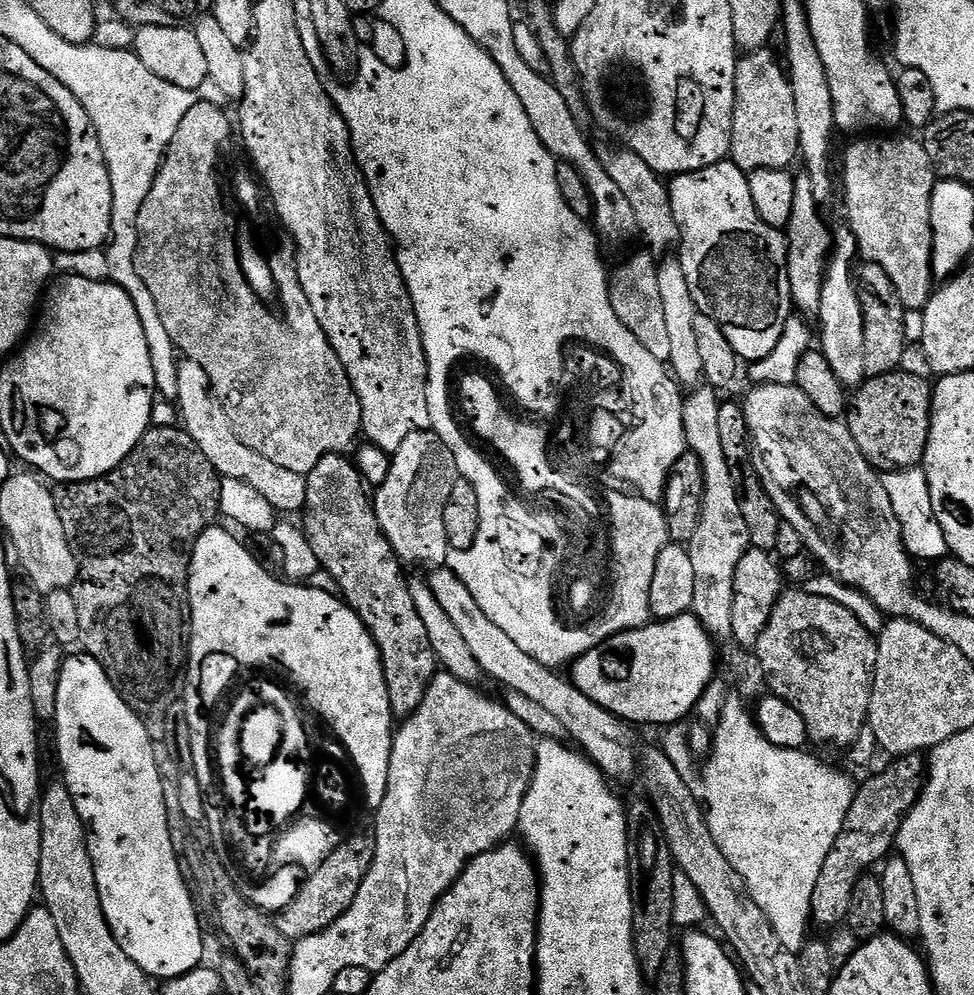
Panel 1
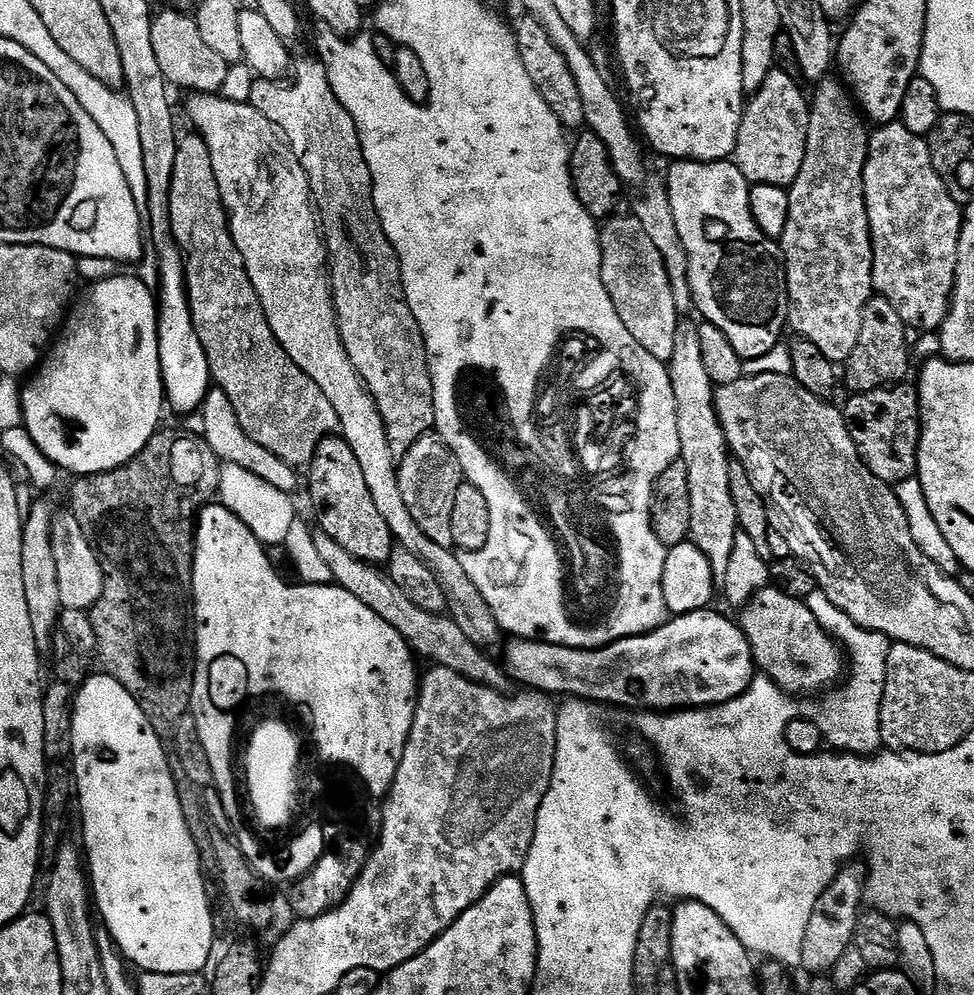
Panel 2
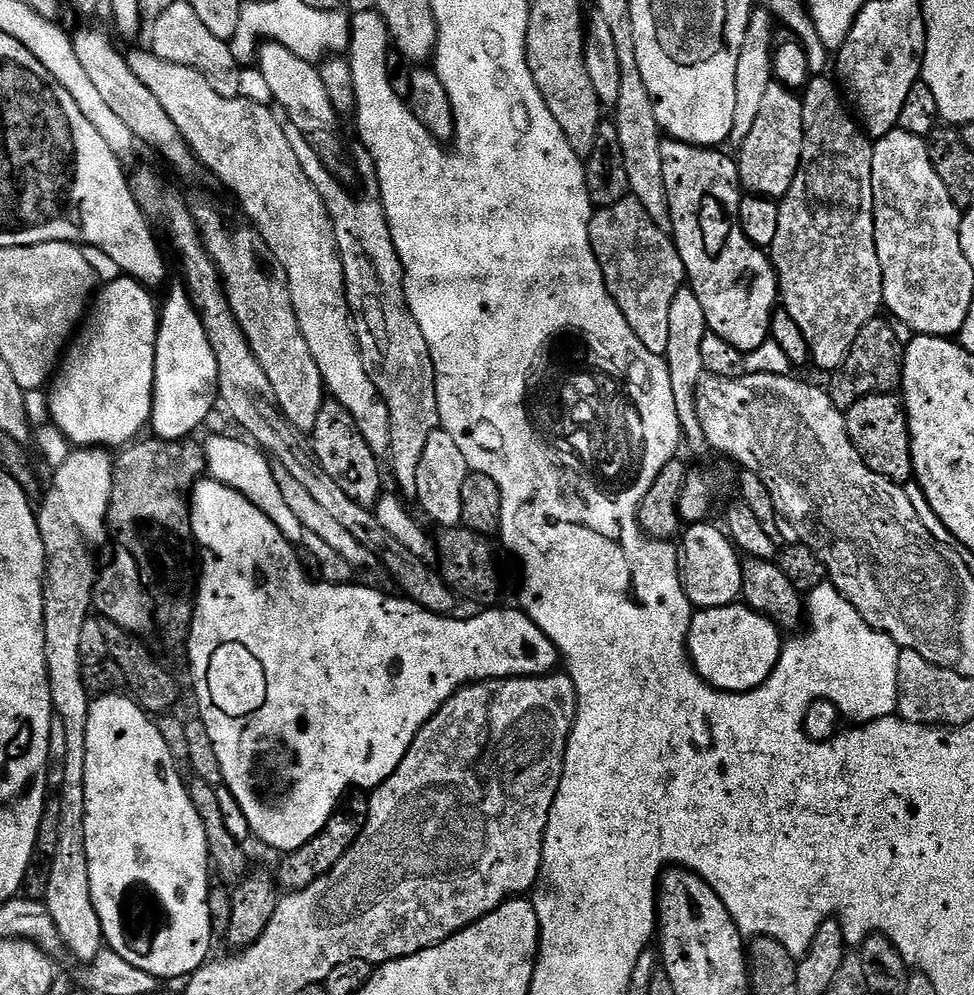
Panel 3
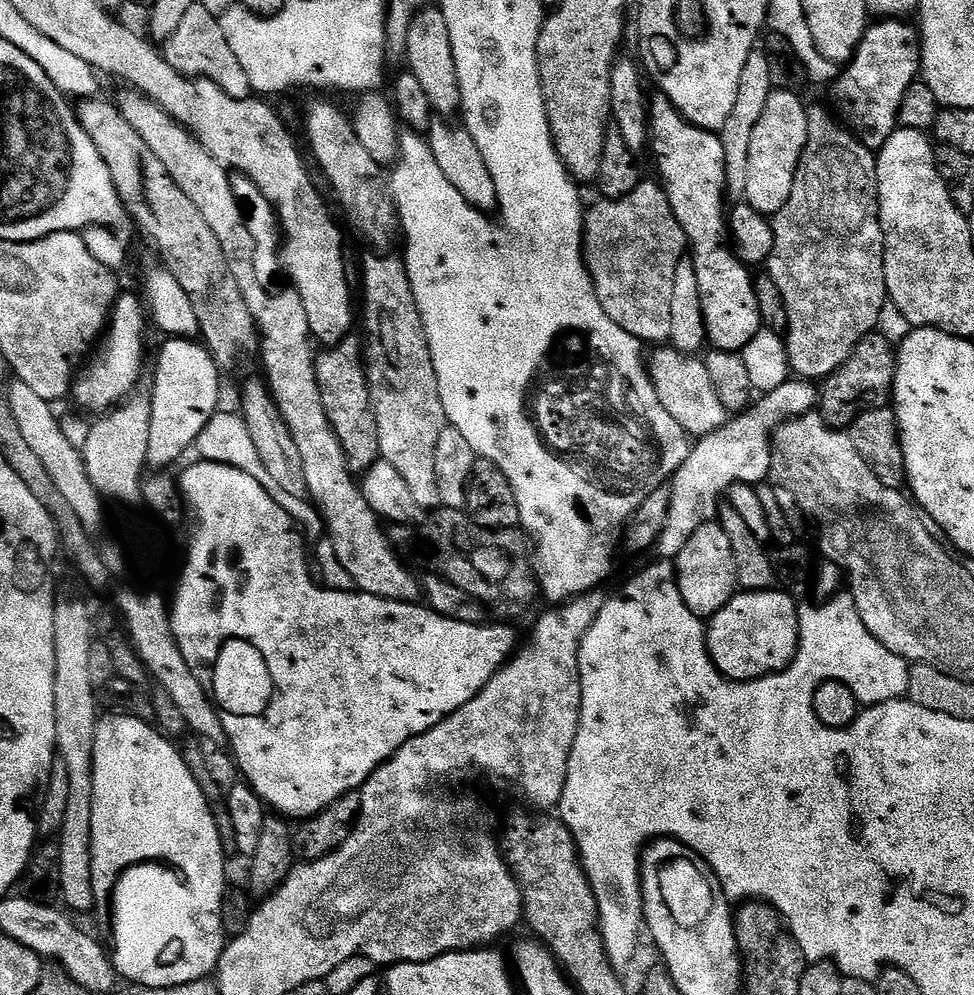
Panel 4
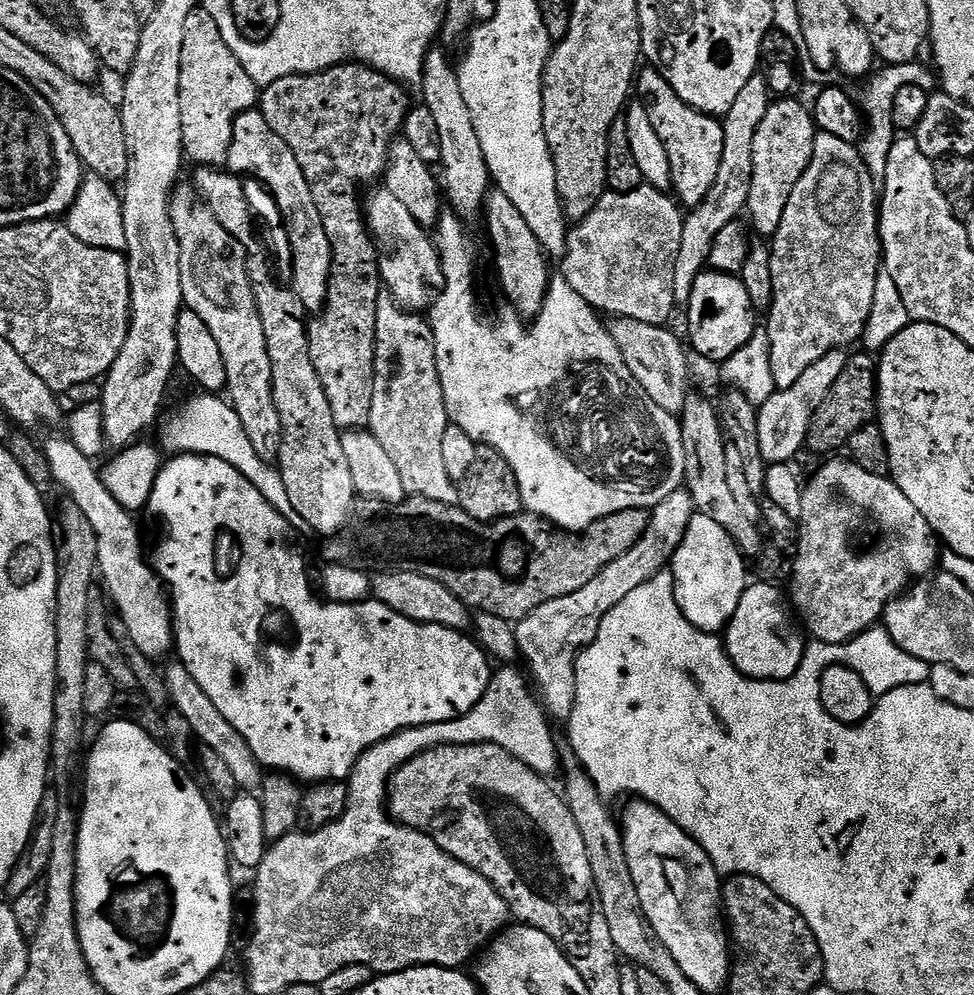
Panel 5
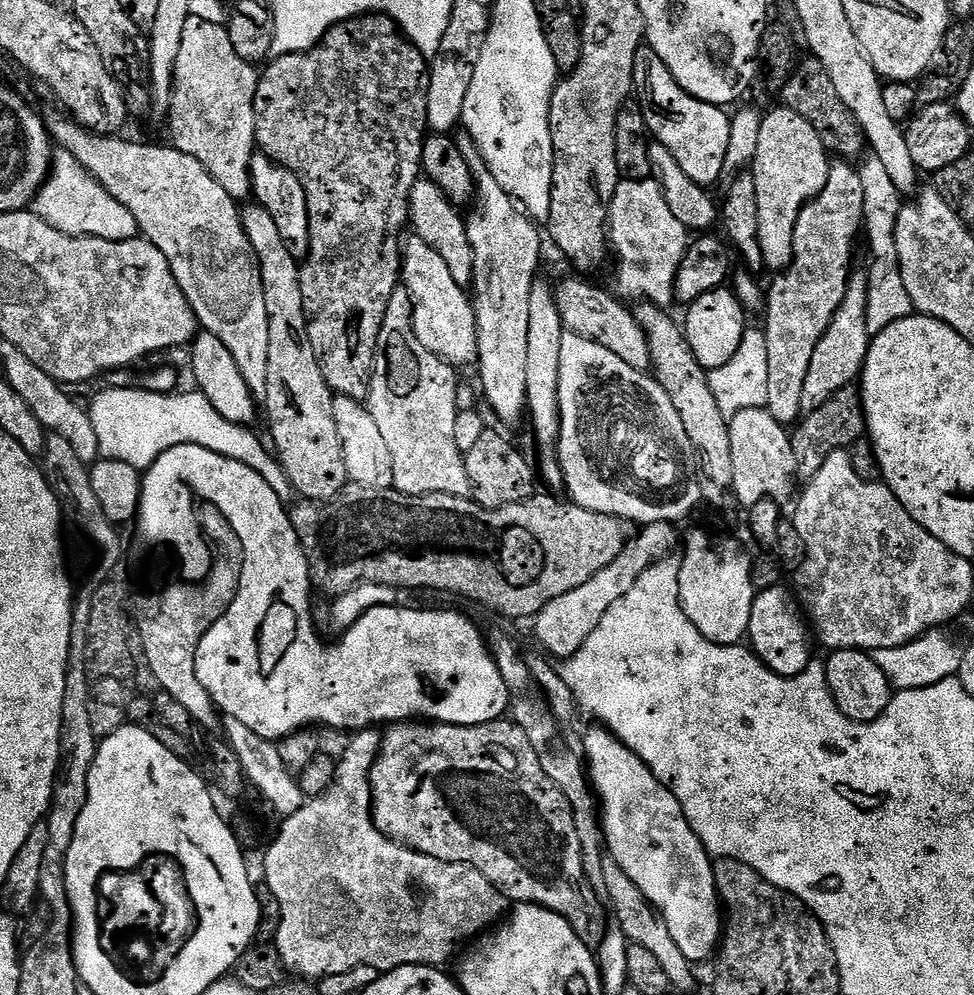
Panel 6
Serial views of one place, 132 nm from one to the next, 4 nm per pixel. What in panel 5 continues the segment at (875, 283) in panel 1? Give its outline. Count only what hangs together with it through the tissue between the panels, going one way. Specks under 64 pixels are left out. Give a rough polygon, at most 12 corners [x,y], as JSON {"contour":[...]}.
{"contour":[[875,355],[848,356],[810,422],[807,451],[836,454],[878,412]]}

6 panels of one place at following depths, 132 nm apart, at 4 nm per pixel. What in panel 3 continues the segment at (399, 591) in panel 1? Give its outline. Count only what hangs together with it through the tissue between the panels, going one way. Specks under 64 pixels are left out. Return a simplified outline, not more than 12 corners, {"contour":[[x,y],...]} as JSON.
{"contour":[[336,399],[310,433],[322,470],[371,509],[382,495],[378,458]]}

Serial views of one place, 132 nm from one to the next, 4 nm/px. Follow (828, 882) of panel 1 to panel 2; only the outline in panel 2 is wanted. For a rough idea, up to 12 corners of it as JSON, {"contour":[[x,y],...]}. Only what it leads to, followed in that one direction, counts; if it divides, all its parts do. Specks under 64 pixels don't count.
{"contour":[[849,862],[826,886],[806,934],[800,968],[831,973],[853,947],[866,900],[866,868]]}

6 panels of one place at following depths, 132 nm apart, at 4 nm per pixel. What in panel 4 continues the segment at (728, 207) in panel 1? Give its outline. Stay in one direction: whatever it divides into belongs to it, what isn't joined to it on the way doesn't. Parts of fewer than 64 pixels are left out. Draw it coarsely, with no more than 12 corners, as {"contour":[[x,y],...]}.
{"contour":[[662,94],[650,152],[690,245],[707,343],[743,353],[762,325],[726,242],[726,153]]}

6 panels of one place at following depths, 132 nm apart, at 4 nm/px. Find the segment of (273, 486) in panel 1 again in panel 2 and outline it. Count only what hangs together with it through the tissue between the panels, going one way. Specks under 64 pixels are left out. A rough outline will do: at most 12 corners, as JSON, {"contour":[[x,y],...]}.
{"contour":[[223,390],[199,409],[204,441],[226,464],[295,493],[297,469],[242,426]]}

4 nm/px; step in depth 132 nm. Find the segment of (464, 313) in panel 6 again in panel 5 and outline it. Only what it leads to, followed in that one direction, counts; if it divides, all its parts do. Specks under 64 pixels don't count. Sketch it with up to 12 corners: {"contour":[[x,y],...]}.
{"contour":[[383,186],[366,200],[387,295],[431,309],[440,251]]}

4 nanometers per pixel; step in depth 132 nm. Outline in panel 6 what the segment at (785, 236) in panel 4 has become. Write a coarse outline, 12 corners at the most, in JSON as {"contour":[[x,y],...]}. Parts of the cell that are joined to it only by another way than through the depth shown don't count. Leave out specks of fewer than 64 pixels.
{"contour":[[848,162],[798,214],[766,292],[766,402],[801,417],[864,222]]}

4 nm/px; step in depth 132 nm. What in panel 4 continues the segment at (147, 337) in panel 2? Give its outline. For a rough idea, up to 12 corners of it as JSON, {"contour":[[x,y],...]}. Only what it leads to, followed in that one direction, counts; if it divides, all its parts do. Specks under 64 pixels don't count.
{"contour":[[117,295],[98,348],[100,388],[85,367],[74,397],[95,414],[132,396],[144,364],[141,297]]}

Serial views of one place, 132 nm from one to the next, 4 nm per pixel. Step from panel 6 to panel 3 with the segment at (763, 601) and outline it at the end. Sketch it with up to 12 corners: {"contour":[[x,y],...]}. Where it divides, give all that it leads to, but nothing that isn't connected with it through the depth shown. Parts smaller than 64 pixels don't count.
{"contour":[[740,602],[701,608],[692,666],[719,692],[751,692],[780,661],[782,632]]}

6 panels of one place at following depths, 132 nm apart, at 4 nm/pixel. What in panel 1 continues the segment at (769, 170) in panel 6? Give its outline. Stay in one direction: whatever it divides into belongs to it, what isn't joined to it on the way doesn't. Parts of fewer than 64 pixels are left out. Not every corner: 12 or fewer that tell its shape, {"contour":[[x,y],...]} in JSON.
{"contour":[[768,50],[736,62],[731,163],[788,170],[794,90]]}

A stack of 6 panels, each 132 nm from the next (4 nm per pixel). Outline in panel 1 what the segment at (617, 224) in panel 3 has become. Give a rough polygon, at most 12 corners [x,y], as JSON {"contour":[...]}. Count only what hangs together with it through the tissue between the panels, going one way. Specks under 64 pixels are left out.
{"contour":[[636,252],[611,269],[618,322],[665,362],[670,358],[658,260]]}

